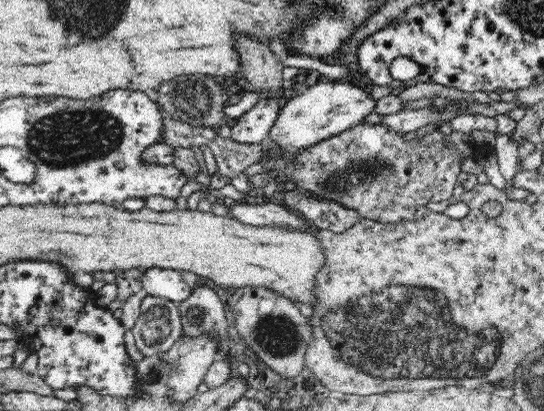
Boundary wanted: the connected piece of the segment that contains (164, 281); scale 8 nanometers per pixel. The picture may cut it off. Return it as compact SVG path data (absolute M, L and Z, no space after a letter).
M147 269L142 276L148 296L166 298L178 304L191 296L191 287L175 269Z

